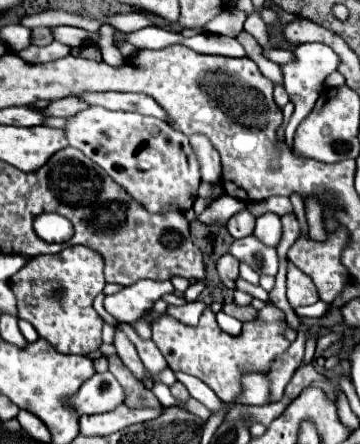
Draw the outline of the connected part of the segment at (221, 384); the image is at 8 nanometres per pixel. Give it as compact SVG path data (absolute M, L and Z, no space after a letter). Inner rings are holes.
M242 278L237 279L236 289L267 303L267 307L257 311L257 315L251 321L243 323L243 331L239 335L229 335L229 333L221 331L221 327L215 321L215 313L211 309L205 309L197 327L183 325L181 321L177 321L169 315L161 315L151 325L153 343L163 353L169 369L173 369L175 373L183 371L187 375L199 377L203 383L207 383L219 395L219 399L223 403L231 403L241 395L241 391L243 391L241 379L247 373L269 373L269 365L281 353L285 353L289 347L289 341L283 337L283 327L287 325L285 315L281 309L277 309L269 301L267 291Z

